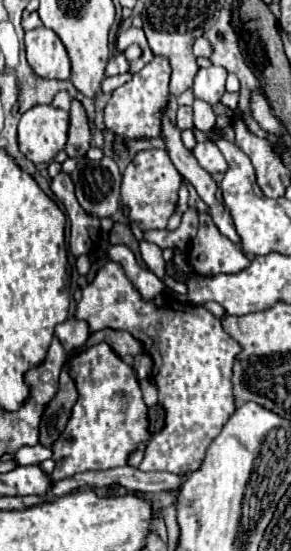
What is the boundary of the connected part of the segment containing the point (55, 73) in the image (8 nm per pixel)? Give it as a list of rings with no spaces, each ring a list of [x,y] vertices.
[[[47,27],[25,31],[25,49],[31,69],[43,79],[69,79],[71,63],[63,43]]]

